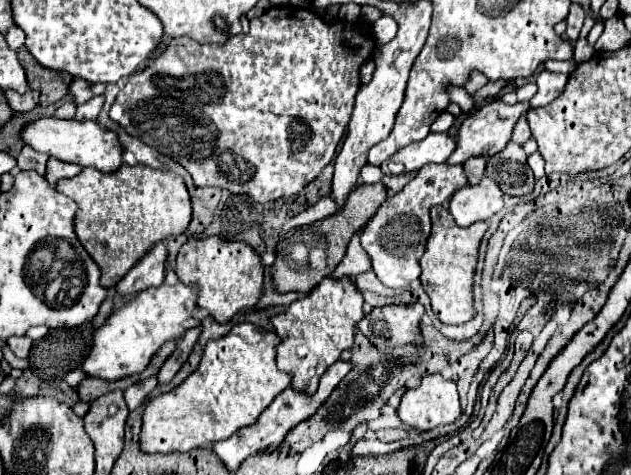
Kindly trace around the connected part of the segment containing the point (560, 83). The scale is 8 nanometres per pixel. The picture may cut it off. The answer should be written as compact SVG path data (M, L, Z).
M543 69L537 75L537 87L539 87L539 91L531 99L531 107L541 107L545 103L551 103L565 89L565 85L567 85L567 75Z

